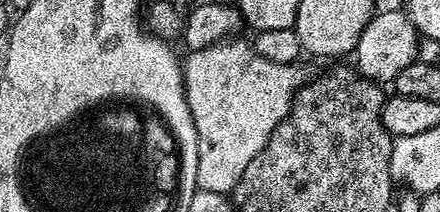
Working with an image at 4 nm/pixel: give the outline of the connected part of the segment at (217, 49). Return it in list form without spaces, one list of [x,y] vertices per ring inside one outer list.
[[[233,37],[222,43],[215,43],[206,49],[188,51],[182,63],[184,73],[184,96],[190,105],[194,117],[194,129],[198,133],[198,177],[196,186],[199,190],[228,195],[236,190],[246,165],[262,153],[266,141],[278,129],[278,125],[288,116],[292,101],[297,91],[304,86],[306,76],[299,62],[278,64],[262,57],[251,42],[239,43]]]

